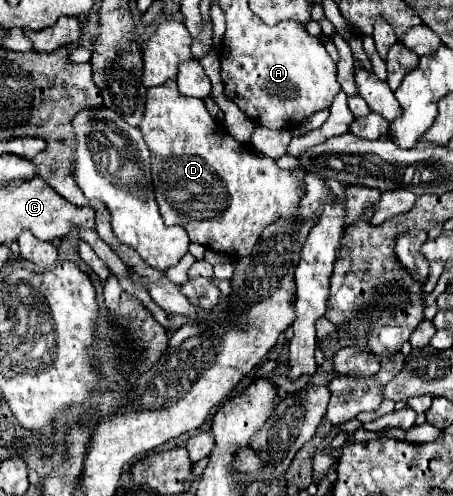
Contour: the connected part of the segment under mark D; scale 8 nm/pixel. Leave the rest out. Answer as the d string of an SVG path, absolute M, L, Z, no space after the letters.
M175 80L147 90L145 116L139 128L153 154L153 188L161 216L167 226L183 226L191 242L229 254L231 258L243 258L251 254L267 224L273 224L283 216L295 216L303 196L301 180L297 180L291 170L281 170L271 158L255 152L249 146L241 146L229 134L217 134L217 122L207 112L203 100L179 96Z

